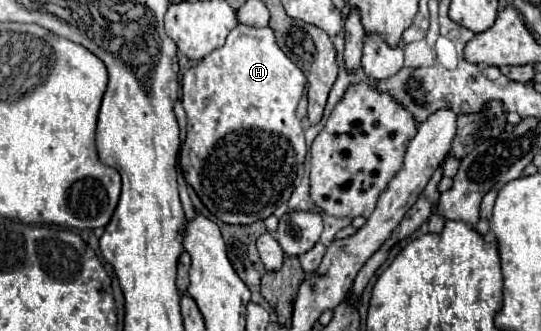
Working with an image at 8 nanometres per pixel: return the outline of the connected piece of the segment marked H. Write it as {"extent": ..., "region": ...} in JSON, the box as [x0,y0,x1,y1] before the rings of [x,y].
{"extent":[180,27,306,225],"region":[[[234,27],[226,43],[190,67],[182,77],[182,105],[188,115],[188,137],[180,165],[188,185],[212,215],[230,225],[250,225],[274,213],[288,187],[294,187],[298,167],[306,157],[306,143],[296,107],[306,89],[306,75],[276,45],[270,27]]]}

